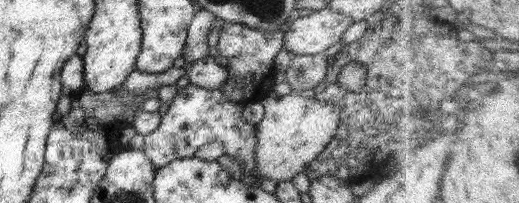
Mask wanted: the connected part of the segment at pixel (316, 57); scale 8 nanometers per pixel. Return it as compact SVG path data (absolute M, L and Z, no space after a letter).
M325 53L306 55L296 54L284 73L292 91L306 91L324 81L331 58Z

